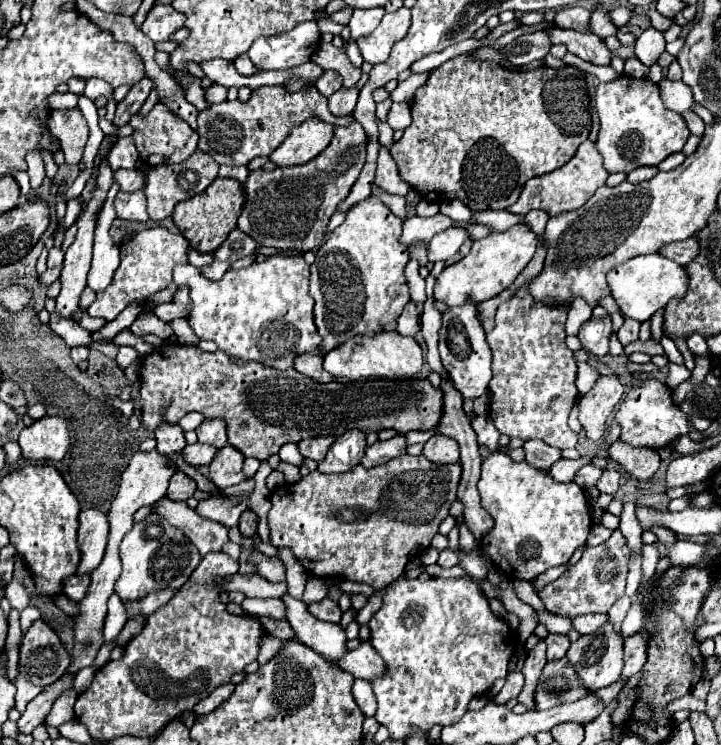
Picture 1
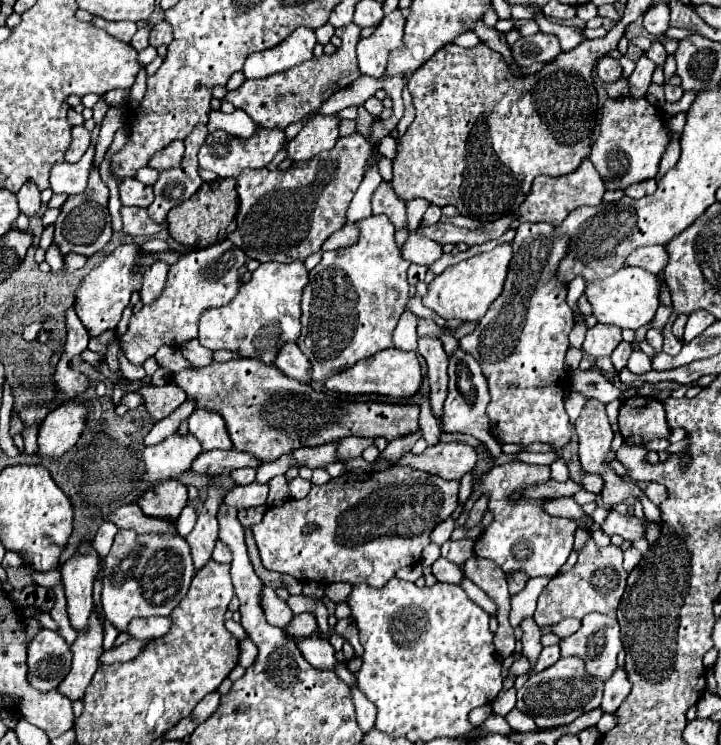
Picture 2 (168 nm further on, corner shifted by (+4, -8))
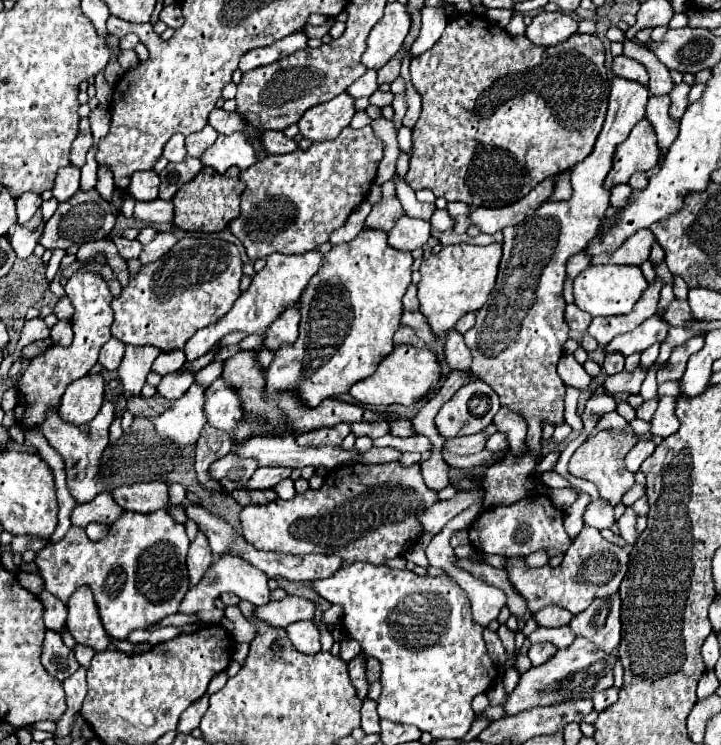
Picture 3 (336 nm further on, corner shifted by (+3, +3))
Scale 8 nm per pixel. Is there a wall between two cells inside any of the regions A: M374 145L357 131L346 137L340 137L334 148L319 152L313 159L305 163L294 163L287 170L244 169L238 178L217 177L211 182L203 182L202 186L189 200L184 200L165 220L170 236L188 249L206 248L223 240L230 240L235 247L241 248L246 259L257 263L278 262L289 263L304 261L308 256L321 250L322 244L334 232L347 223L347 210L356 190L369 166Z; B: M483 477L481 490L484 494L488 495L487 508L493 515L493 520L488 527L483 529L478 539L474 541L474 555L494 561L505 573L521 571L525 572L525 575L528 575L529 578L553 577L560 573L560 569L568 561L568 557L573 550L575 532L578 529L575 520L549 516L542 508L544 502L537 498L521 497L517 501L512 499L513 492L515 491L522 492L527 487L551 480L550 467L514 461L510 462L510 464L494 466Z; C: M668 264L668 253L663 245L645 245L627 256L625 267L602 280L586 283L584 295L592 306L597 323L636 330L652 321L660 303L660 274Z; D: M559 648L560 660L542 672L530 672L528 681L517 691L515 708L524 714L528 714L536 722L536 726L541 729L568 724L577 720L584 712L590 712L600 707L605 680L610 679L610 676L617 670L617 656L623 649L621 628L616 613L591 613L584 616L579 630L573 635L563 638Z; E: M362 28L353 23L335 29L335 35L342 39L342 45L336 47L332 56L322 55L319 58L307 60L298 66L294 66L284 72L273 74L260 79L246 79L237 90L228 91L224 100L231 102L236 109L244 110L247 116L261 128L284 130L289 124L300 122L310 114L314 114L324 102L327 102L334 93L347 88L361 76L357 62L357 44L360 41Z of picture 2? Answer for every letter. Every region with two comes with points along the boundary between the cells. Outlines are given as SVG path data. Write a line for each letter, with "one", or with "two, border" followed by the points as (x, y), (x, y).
A: two, border (236, 180), (234, 184), (238, 201), (235, 216), (236, 225), (227, 238)
B: one
C: two, border (625, 267), (642, 267), (657, 275)
D: two, border (561, 657), (577, 655), (587, 671), (604, 681)
E: one

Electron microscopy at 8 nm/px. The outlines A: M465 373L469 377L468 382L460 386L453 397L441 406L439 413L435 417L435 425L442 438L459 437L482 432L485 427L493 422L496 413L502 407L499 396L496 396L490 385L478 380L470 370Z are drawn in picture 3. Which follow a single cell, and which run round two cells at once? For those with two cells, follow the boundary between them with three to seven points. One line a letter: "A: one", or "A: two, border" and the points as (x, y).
A: one

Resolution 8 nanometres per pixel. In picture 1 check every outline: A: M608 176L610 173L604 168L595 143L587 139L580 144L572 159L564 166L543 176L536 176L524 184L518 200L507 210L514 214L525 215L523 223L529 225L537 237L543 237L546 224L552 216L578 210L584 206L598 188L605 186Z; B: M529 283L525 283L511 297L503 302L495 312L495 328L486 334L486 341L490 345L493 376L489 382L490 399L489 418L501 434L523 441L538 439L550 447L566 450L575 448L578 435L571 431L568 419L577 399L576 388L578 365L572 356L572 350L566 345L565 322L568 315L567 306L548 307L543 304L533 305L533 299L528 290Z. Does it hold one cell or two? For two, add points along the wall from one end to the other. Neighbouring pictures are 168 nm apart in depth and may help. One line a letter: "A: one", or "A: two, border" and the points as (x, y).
A: two, border (525, 215), (531, 209), (540, 208), (544, 209), (550, 217)
B: one

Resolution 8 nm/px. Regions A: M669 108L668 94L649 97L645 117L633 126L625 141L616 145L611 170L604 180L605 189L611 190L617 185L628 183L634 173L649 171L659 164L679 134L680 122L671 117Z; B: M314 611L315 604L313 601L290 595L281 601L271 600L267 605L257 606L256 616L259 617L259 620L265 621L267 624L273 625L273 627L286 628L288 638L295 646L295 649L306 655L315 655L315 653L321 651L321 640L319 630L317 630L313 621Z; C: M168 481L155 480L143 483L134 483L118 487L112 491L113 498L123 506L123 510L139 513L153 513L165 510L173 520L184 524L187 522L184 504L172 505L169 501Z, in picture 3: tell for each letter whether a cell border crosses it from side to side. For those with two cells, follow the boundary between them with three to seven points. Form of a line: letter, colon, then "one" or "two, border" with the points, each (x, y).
A: two, border (644, 117), (652, 124), (661, 156)
B: two, border (312, 620), (296, 620), (285, 627)
C: one

